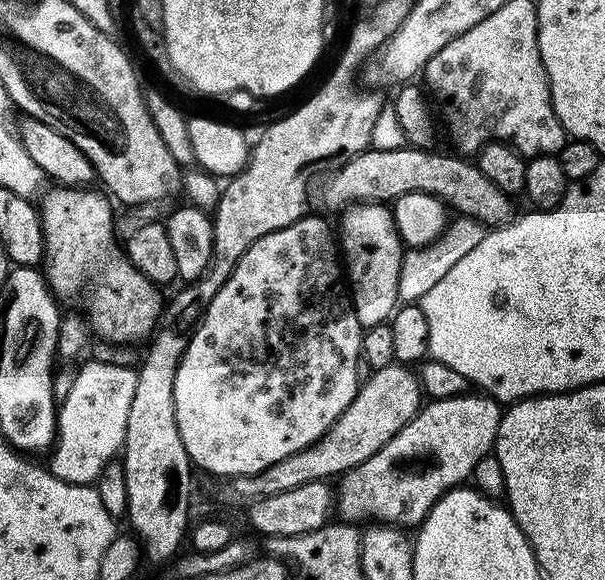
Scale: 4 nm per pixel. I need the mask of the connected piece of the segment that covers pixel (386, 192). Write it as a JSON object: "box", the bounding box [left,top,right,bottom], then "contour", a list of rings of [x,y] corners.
{"box":[323,147,517,227],"contour":[[[404,147],[393,151],[381,151],[368,148],[363,153],[358,153],[349,163],[345,163],[340,169],[334,170],[326,178],[323,185],[323,205],[327,209],[346,210],[356,203],[394,203],[401,195],[410,193],[428,193],[437,200],[443,202],[448,210],[454,211],[461,217],[472,217],[480,221],[486,227],[498,227],[508,225],[515,220],[517,210],[513,202],[512,194],[501,191],[488,177],[481,175],[478,164],[469,162],[462,156],[450,157],[447,153],[431,153],[427,147]]]}

